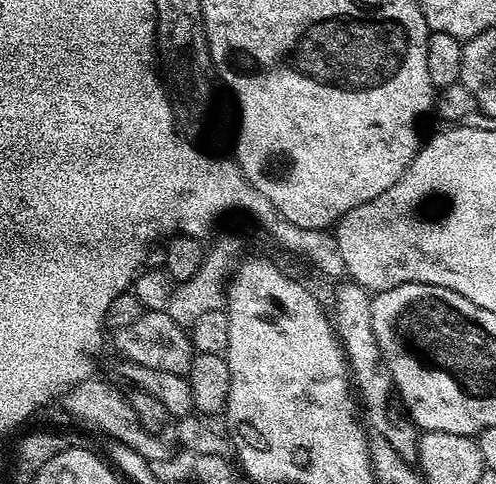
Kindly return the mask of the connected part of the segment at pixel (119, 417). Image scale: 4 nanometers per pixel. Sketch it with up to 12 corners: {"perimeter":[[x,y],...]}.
{"perimeter":[[80,381],[63,397],[77,421],[152,463],[164,436],[139,423],[111,382]]}

